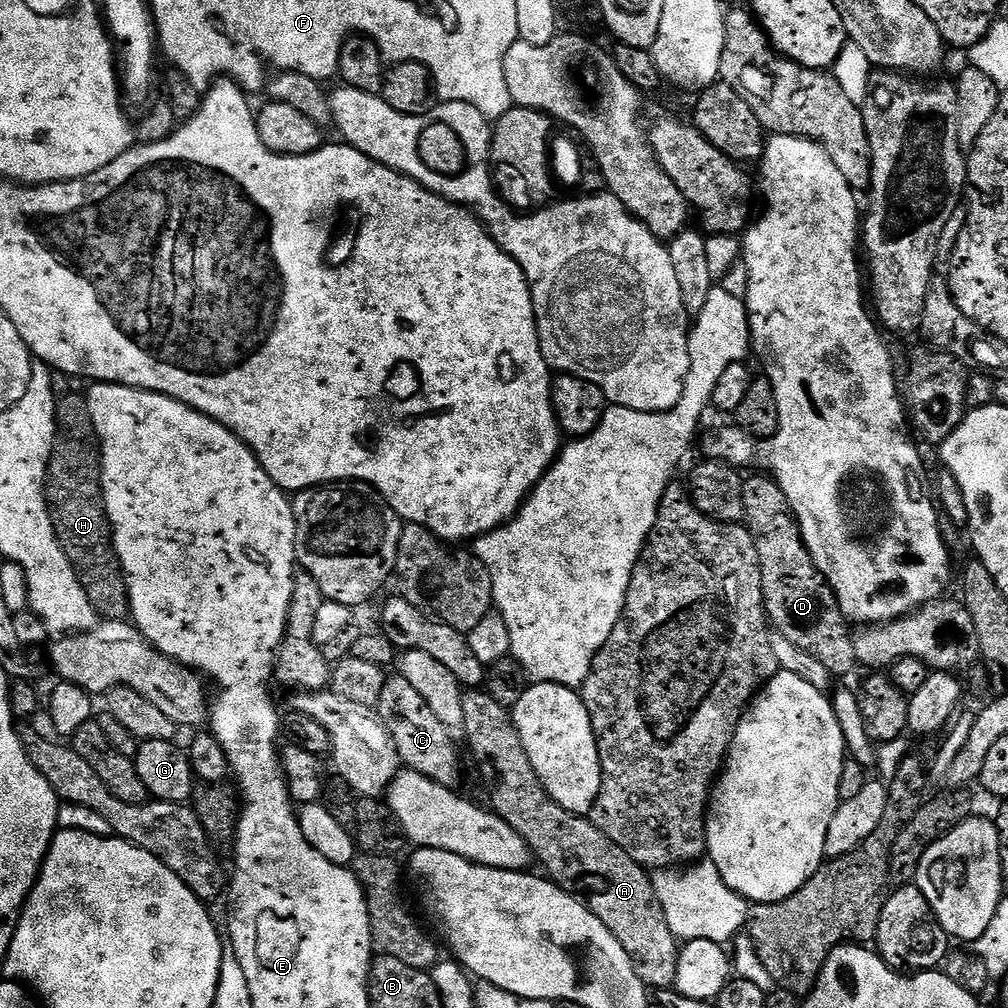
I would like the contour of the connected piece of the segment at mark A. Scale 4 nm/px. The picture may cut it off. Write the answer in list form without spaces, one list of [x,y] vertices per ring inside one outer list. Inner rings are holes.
[[[468,690],[464,694],[462,710],[464,711],[462,732],[463,735],[468,735],[468,744],[472,747],[481,770],[484,771],[488,792],[492,795],[491,811],[501,816],[514,830],[518,830],[518,834],[522,834],[533,857],[538,864],[540,860],[541,866],[545,868],[543,871],[547,873],[552,883],[579,896],[587,904],[588,909],[600,919],[602,926],[606,926],[606,930],[610,930],[610,934],[614,934],[614,938],[622,942],[622,950],[630,954],[630,962],[634,962],[638,978],[642,978],[642,982],[649,989],[671,989],[678,970],[681,945],[666,922],[666,914],[658,902],[658,894],[654,894],[651,875],[638,862],[634,862],[634,858],[630,858],[626,850],[610,842],[610,838],[606,838],[606,834],[602,834],[602,830],[598,830],[598,826],[594,826],[591,819],[562,810],[562,806],[558,806],[558,802],[550,798],[534,766],[530,766],[530,758],[526,758],[522,738],[518,738],[518,730],[514,726],[509,709],[494,702],[494,698],[487,690]]]

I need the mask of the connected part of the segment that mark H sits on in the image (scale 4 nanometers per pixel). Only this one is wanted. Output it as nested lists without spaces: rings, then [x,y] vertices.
[[[61,395],[56,401],[56,437],[44,481],[48,517],[56,531],[56,541],[78,574],[78,582],[82,582],[86,598],[90,598],[97,617],[122,620],[129,615],[128,587],[120,571],[120,559],[110,547],[110,525],[104,509],[101,467],[100,439],[96,437],[87,399],[83,395]]]

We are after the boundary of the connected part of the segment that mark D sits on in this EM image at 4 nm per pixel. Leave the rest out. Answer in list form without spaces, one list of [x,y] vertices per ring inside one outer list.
[[[760,475],[764,476],[752,476],[744,480],[744,489],[742,490],[742,502],[744,503],[743,523],[751,530],[754,542],[758,546],[758,562],[762,570],[762,590],[764,591],[764,611],[768,614],[771,627],[775,629],[775,631],[780,632],[782,638],[794,642],[794,646],[798,646],[798,650],[806,650],[806,654],[814,654],[814,658],[818,658],[818,662],[822,662],[822,666],[826,666],[826,670],[830,670],[833,677],[840,678],[840,676],[848,676],[851,674],[852,668],[855,669],[857,667],[856,655],[854,654],[854,642],[852,641],[853,633],[851,631],[848,632],[848,628],[850,629],[849,621],[845,620],[842,610],[838,606],[838,598],[834,594],[834,590],[826,582],[826,578],[818,570],[818,566],[814,566],[814,558],[810,558],[808,547],[802,538],[800,527],[796,521],[796,515],[792,512],[792,507],[786,498],[786,494],[782,494],[782,490],[778,487],[775,480],[772,479],[771,475]]]

